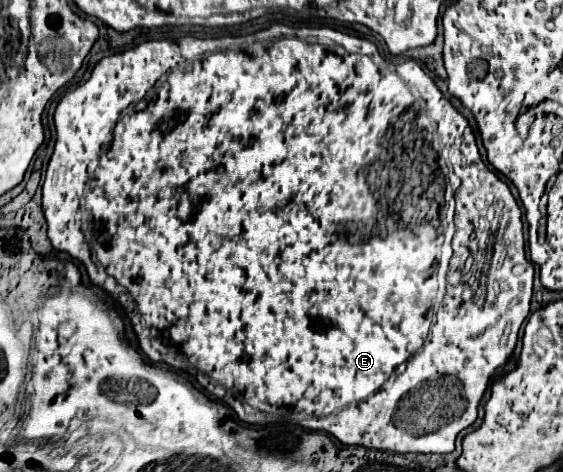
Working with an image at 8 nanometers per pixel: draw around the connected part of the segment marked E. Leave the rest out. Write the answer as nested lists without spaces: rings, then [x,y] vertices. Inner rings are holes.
[[[276,24],[276,26],[272,26],[272,28],[266,28],[266,29],[260,29],[260,30],[258,30],[258,31],[257,31],[257,32],[255,32],[255,33],[253,33],[253,34],[252,34],[252,36],[236,36],[236,38],[232,38],[232,35],[225,35],[225,36],[219,36],[219,37],[206,37],[206,38],[204,38],[204,40],[202,40],[202,38],[197,38],[197,37],[194,37],[194,36],[184,36],[184,38],[178,38],[178,40],[152,40],[152,42],[142,42],[142,44],[138,44],[138,46],[134,46],[134,48],[130,48],[130,50],[124,50],[124,52],[120,52],[120,54],[112,54],[112,56],[106,56],[106,58],[102,58],[102,60],[100,60],[100,62],[98,62],[98,64],[96,64],[96,66],[94,66],[94,70],[92,70],[92,76],[90,76],[90,78],[88,78],[88,82],[86,82],[86,84],[82,84],[82,86],[78,86],[78,88],[76,88],[76,90],[72,90],[72,92],[68,92],[68,94],[66,94],[66,96],[64,96],[64,98],[62,98],[62,100],[60,100],[60,102],[58,102],[58,106],[56,106],[56,112],[54,112],[54,126],[56,126],[56,144],[54,144],[54,152],[52,152],[52,158],[50,158],[50,162],[48,162],[48,168],[46,168],[46,180],[44,180],[44,186],[42,186],[42,212],[44,212],[44,218],[46,218],[46,224],[48,224],[48,240],[50,240],[50,242],[52,242],[52,246],[54,246],[54,250],[60,250],[60,252],[66,252],[66,254],[70,254],[70,256],[72,256],[72,258],[76,258],[76,260],[80,260],[80,262],[82,262],[82,264],[84,264],[84,266],[86,266],[86,272],[88,272],[88,276],[90,276],[90,278],[92,278],[92,282],[94,282],[94,284],[100,284],[100,288],[104,288],[104,290],[106,290],[106,292],[108,292],[108,294],[110,294],[110,296],[112,296],[112,298],[114,298],[114,300],[116,300],[116,302],[118,302],[118,304],[120,304],[120,306],[122,306],[122,310],[124,310],[124,314],[126,314],[126,316],[128,316],[128,320],[130,320],[130,324],[132,324],[132,320],[136,320],[136,318],[138,318],[138,312],[140,312],[140,314],[142,314],[142,320],[144,320],[144,324],[146,324],[146,330],[148,330],[148,334],[150,334],[150,336],[146,336],[146,338],[140,338],[140,324],[132,324],[132,330],[134,330],[134,332],[136,332],[136,338],[138,338],[138,344],[140,344],[140,348],[142,348],[142,352],[144,352],[144,354],[146,354],[146,356],[148,356],[148,360],[150,360],[150,362],[164,362],[164,364],[168,364],[168,366],[172,366],[172,368],[176,368],[176,370],[182,370],[182,372],[188,372],[188,374],[192,374],[192,376],[196,376],[196,368],[198,368],[198,384],[200,384],[200,386],[202,386],[202,388],[204,388],[204,390],[206,390],[206,392],[210,392],[210,394],[212,394],[212,396],[216,396],[216,398],[220,398],[220,400],[226,400],[226,404],[228,404],[228,406],[230,406],[230,408],[232,408],[232,410],[234,410],[234,412],[236,412],[236,414],[238,414],[238,418],[240,418],[240,420],[242,420],[242,422],[250,422],[250,424],[254,424],[254,422],[256,422],[256,418],[264,418],[264,420],[268,420],[268,422],[274,422],[274,420],[280,420],[280,418],[286,418],[286,416],[292,416],[292,414],[306,414],[306,416],[310,416],[310,418],[312,418],[312,420],[311,420],[311,421],[310,421],[310,422],[307,422],[307,421],[306,421],[306,422],[302,422],[302,426],[304,426],[304,428],[308,428],[308,430],[324,430],[324,432],[328,432],[328,434],[332,434],[332,436],[334,436],[334,438],[338,438],[338,440],[340,440],[340,442],[342,442],[342,444],[348,444],[348,446],[366,446],[366,448],[376,448],[376,450],[386,450],[386,452],[398,452],[398,454],[406,454],[406,452],[416,452],[416,454],[428,454],[428,452],[436,452],[436,454],[446,454],[446,452],[452,452],[452,450],[454,450],[454,440],[456,440],[456,436],[458,436],[458,434],[460,434],[460,432],[462,432],[462,430],[464,430],[464,428],[468,428],[468,426],[470,426],[470,424],[474,424],[474,420],[476,420],[476,418],[478,418],[478,404],[480,404],[480,398],[482,398],[482,394],[484,394],[484,390],[486,390],[486,386],[488,386],[488,382],[490,382],[490,378],[492,378],[492,374],[494,374],[494,372],[496,372],[496,370],[498,370],[498,366],[502,366],[502,364],[504,364],[504,362],[506,362],[506,360],[508,360],[508,358],[510,358],[510,354],[512,354],[512,350],[514,350],[514,346],[516,346],[516,338],[518,338],[518,330],[520,330],[520,326],[522,326],[522,322],[524,322],[524,320],[526,320],[526,316],[528,316],[528,312],[530,312],[530,298],[532,298],[532,280],[534,280],[534,266],[532,266],[532,262],[530,262],[530,260],[528,260],[528,258],[526,258],[526,252],[524,252],[524,232],[522,232],[522,222],[520,222],[520,208],[518,208],[518,204],[516,204],[516,200],[514,200],[514,196],[512,196],[512,194],[510,194],[510,190],[508,190],[508,186],[506,186],[506,184],[504,184],[504,182],[502,182],[502,180],[500,180],[500,178],[498,178],[498,176],[496,176],[496,174],[494,174],[494,172],[492,172],[492,170],[488,170],[488,168],[486,168],[486,166],[484,166],[484,162],[482,162],[482,160],[480,160],[480,154],[478,154],[478,146],[476,146],[476,136],[474,136],[474,132],[472,132],[472,128],[470,128],[470,124],[468,124],[468,120],[466,120],[466,118],[464,118],[464,116],[462,116],[462,114],[460,114],[460,112],[458,112],[458,110],[456,110],[456,108],[454,108],[454,106],[452,106],[452,104],[450,104],[450,100],[448,100],[448,98],[444,98],[444,96],[442,96],[442,92],[440,92],[440,90],[438,90],[438,86],[436,86],[436,84],[434,84],[434,80],[432,80],[432,78],[430,78],[430,76],[428,76],[428,74],[426,74],[426,72],[424,72],[424,70],[422,70],[422,68],[420,68],[420,66],[418,66],[418,64],[416,64],[416,62],[414,62],[414,60],[408,60],[408,62],[404,62],[404,64],[396,64],[396,66],[394,66],[394,64],[390,64],[390,62],[389,62],[389,61],[388,61],[388,62],[387,62],[387,60],[386,60],[386,59],[385,59],[385,58],[384,58],[384,57],[383,57],[383,56],[382,56],[382,55],[381,55],[381,54],[380,54],[380,53],[379,53],[379,51],[378,51],[378,49],[377,49],[377,47],[376,47],[376,45],[375,45],[375,44],[374,44],[374,43],[373,43],[373,42],[371,42],[371,41],[369,41],[369,40],[367,40],[367,39],[365,39],[365,38],[361,38],[361,37],[357,37],[357,36],[354,36],[354,35],[347,35],[347,34],[345,34],[345,33],[342,33],[342,32],[339,32],[339,31],[335,31],[335,30],[332,30],[332,29],[330,29],[330,28],[327,28],[327,27],[321,27],[321,28],[320,28],[320,34],[319,34],[319,36],[318,36],[318,37],[317,37],[317,42],[316,42],[316,40],[306,40],[306,38],[304,38],[304,36],[298,36],[298,34],[286,34],[286,32],[284,32],[284,28],[282,28],[282,26],[278,26],[278,24]],[[440,138],[442,138],[442,140],[444,140],[444,146],[446,146],[446,148],[448,148],[448,152],[450,152],[450,162],[452,162],[452,168],[454,168],[454,172],[456,172],[456,176],[460,176],[460,178],[462,178],[462,186],[460,186],[460,187],[459,187],[459,188],[458,188],[458,189],[457,189],[457,191],[456,191],[456,193],[455,193],[455,202],[456,202],[456,206],[455,206],[455,220],[454,220],[454,221],[455,221],[455,227],[456,227],[456,232],[455,232],[455,235],[454,235],[454,238],[453,238],[453,240],[452,240],[452,249],[453,249],[453,255],[452,255],[452,258],[451,258],[451,260],[450,260],[450,261],[447,261],[447,260],[445,260],[445,259],[444,259],[444,256],[443,256],[443,253],[442,253],[442,258],[440,258],[440,264],[438,264],[438,254],[440,254],[440,252],[442,252],[442,247],[443,247],[443,244],[444,244],[444,241],[445,241],[445,230],[444,230],[444,228],[445,228],[445,223],[446,223],[446,224],[448,224],[448,223],[447,223],[447,221],[444,221],[444,220],[446,220],[446,200],[444,200],[444,194],[446,194],[446,184],[448,184],[448,178],[446,178],[446,172],[448,172],[448,170],[450,170],[450,164],[448,164],[448,152],[444,152],[444,146],[442,146],[442,142],[440,142]],[[92,156],[94,156],[94,160],[96,160],[96,166],[94,166],[94,170],[92,170],[92,172],[88,172],[88,180],[86,180],[86,188],[90,188],[90,190],[88,190],[88,192],[86,192],[86,198],[84,198],[84,196],[82,196],[82,194],[84,194],[84,164],[88,164],[88,160],[90,160],[90,158],[92,158]],[[96,168],[98,168],[98,180],[96,180],[96,178],[92,178],[92,174],[94,174],[94,172],[96,172]],[[80,210],[82,210],[82,214],[86,214],[86,234],[84,234],[84,232],[82,232],[82,224],[84,224],[84,220],[82,220],[82,218],[84,218],[84,216],[82,216],[82,214],[80,214]],[[471,236],[476,236],[476,238],[472,238],[472,240],[476,240],[476,242],[474,242],[474,244],[476,244],[476,246],[474,246],[474,250],[472,250],[472,248],[469,248],[469,242],[470,242],[470,241],[471,241]],[[408,248],[412,248],[412,252],[416,252],[416,256],[412,256],[412,268],[408,268]],[[92,254],[94,254],[94,256],[96,256],[96,260],[98,260],[98,262],[100,262],[100,264],[102,264],[102,266],[104,266],[104,268],[96,268],[96,264],[92,264]],[[467,258],[468,258],[468,260],[472,260],[472,276],[460,276],[460,272],[462,272],[462,270],[463,270],[463,268],[464,268],[464,266],[470,266],[470,264],[465,264],[465,262],[466,262],[466,260],[467,260]],[[451,274],[452,274],[452,276],[456,276],[456,278],[460,278],[460,282],[451,282],[451,281],[448,281],[448,279],[447,279],[447,275],[449,275],[449,276],[451,276]],[[443,282],[444,282],[444,283],[446,283],[446,293],[445,293],[445,295],[444,295],[444,300],[442,300],[442,304],[440,304],[440,312],[439,312],[439,310],[438,310],[438,311],[437,311],[437,312],[436,312],[436,313],[434,313],[434,312],[433,312],[433,311],[432,311],[432,307],[433,307],[433,306],[435,306],[435,302],[436,302],[436,296],[438,296],[438,291],[439,291],[439,289],[438,289],[438,288],[439,288],[439,287],[440,287],[440,285],[441,285],[441,284],[442,284],[442,283],[443,283]]]

